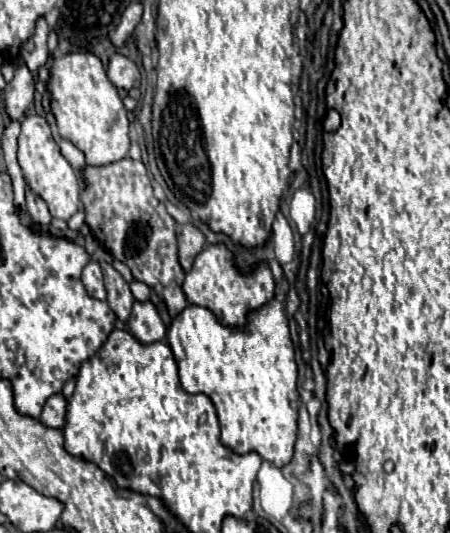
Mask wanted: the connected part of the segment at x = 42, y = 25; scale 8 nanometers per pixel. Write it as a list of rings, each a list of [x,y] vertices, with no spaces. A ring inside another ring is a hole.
[[[43,18],[43,22],[39,22],[35,34],[21,46],[21,56],[25,58],[25,64],[29,70],[39,70],[41,66],[45,66],[45,62],[49,58],[47,34],[49,34],[49,26]]]

